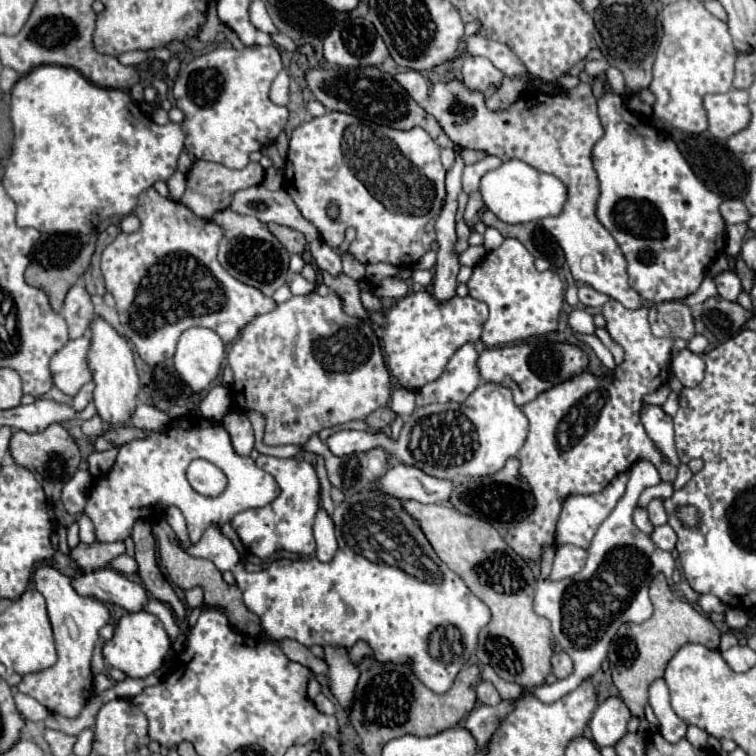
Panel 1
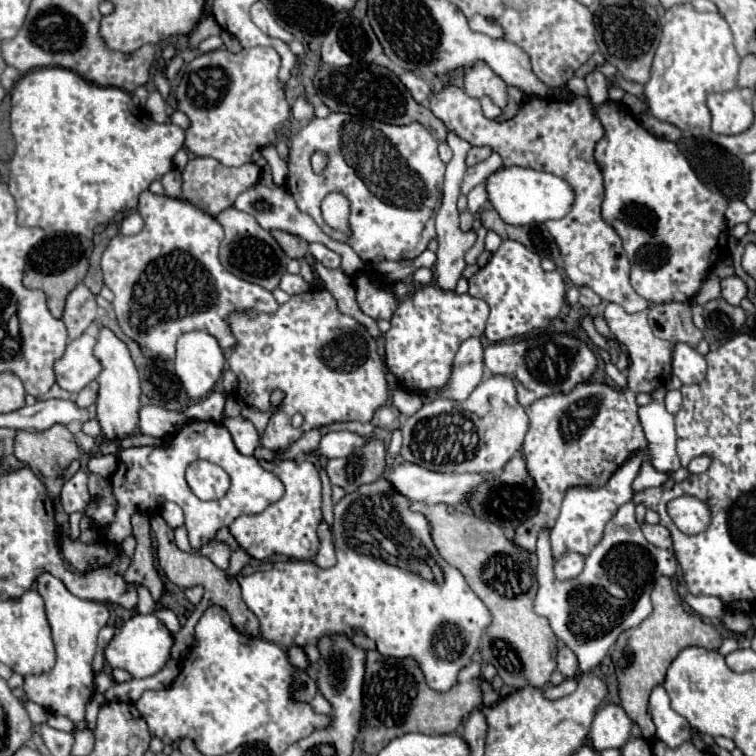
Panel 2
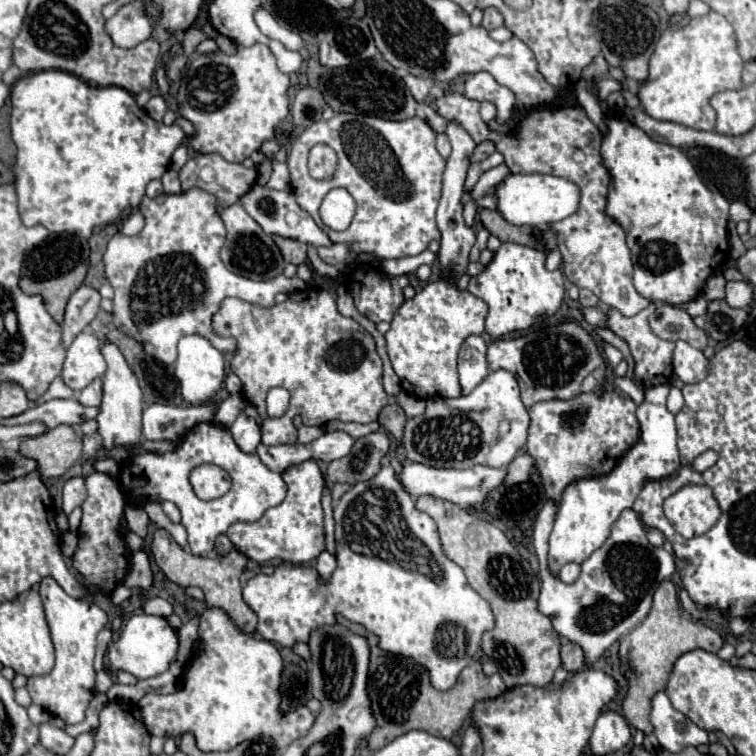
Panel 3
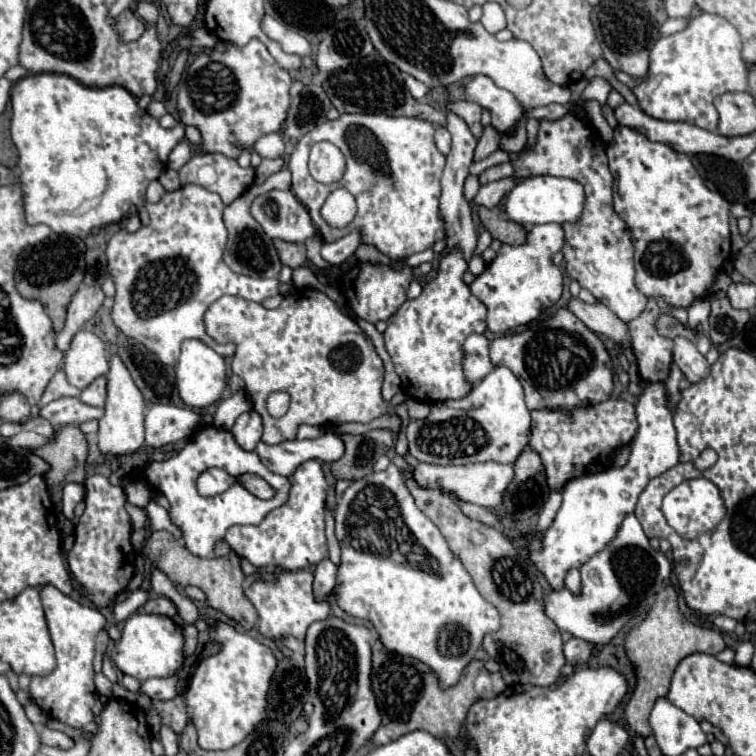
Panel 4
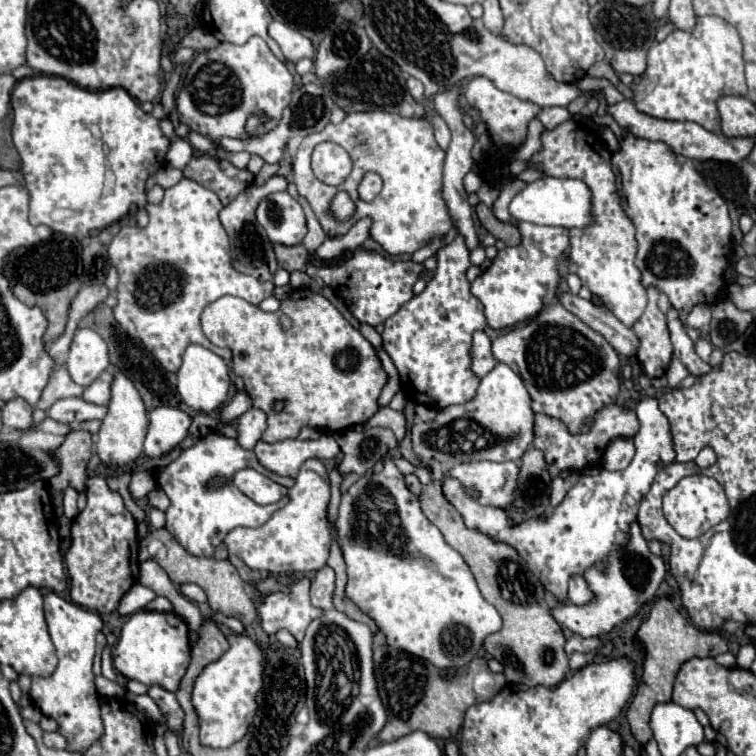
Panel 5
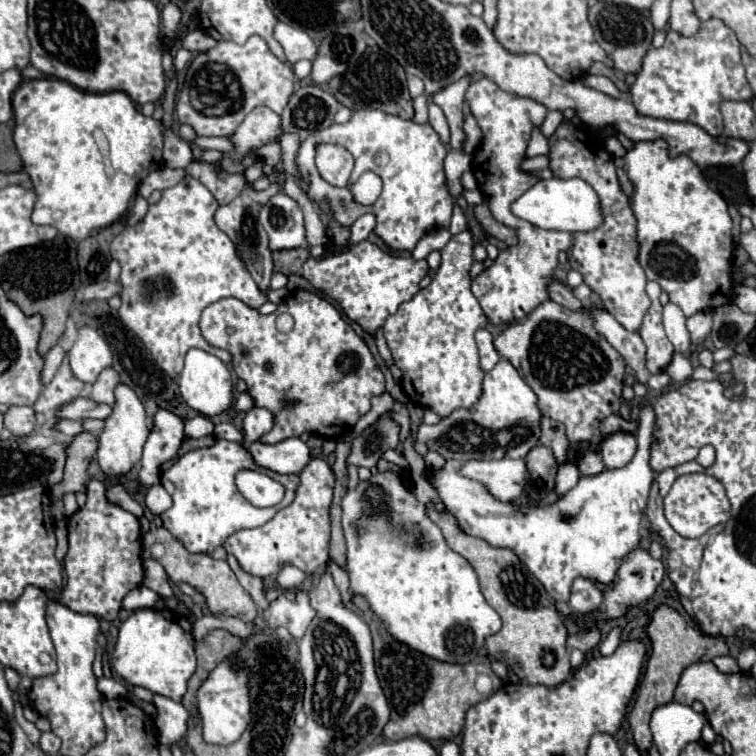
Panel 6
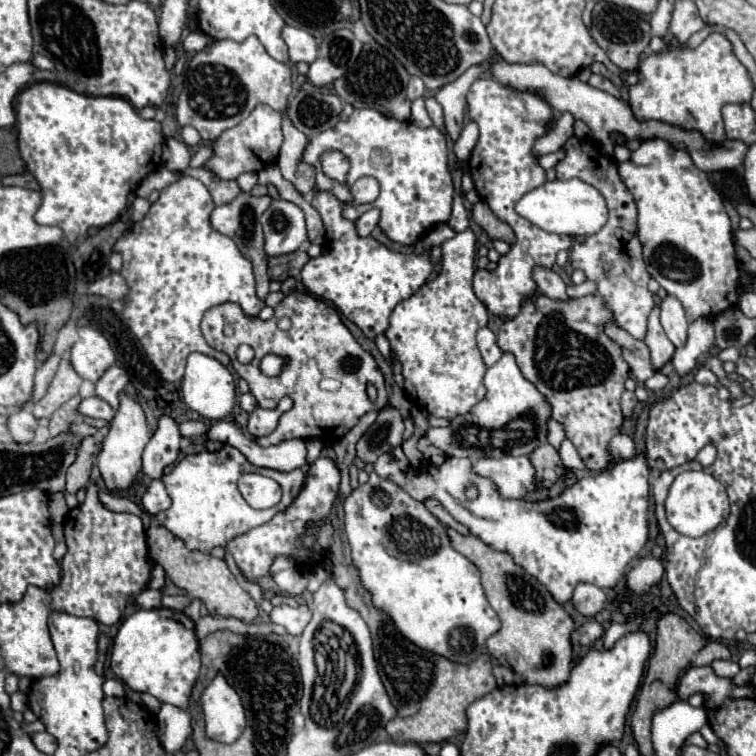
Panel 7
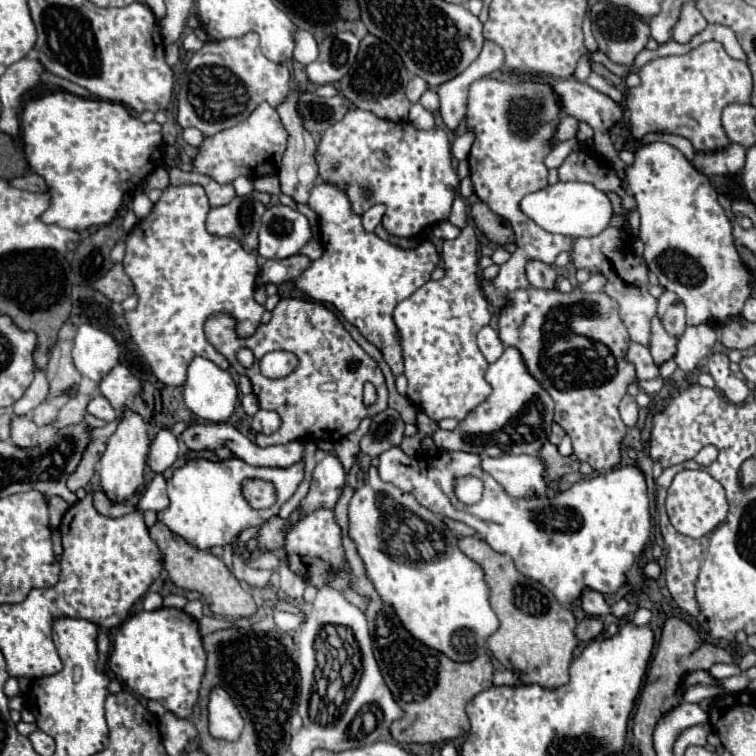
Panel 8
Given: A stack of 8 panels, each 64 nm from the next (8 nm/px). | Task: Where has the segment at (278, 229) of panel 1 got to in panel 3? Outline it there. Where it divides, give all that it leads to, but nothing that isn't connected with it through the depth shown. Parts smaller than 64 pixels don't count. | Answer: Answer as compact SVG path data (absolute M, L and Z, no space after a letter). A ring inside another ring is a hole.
M272 236L272 238L274 238L274 242L276 242L276 246L280 248L284 262L290 262L290 264L294 264L294 266L306 262L308 244L296 242L296 240L290 240L290 238L282 238L282 236Z

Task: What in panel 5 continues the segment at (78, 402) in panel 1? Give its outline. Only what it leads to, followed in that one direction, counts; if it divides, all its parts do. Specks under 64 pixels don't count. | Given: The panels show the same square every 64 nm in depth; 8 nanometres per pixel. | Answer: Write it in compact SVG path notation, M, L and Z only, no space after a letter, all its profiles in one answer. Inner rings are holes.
M104 370L104 374L100 374L100 378L96 378L96 382L92 382L84 390L82 398L86 402L92 402L92 404L108 404L110 402L110 384L112 384L112 378L114 378L114 374Z

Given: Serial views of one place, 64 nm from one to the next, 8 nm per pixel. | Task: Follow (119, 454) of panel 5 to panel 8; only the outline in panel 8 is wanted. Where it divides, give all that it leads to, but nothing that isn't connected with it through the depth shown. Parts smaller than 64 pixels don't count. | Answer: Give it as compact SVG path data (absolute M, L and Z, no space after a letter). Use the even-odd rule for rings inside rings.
M124 410L124 418L118 424L116 432L110 436L106 444L106 452L98 462L100 484L102 490L108 494L110 502L128 502L134 496L134 492L142 486L148 446L150 446L150 438L146 434L146 422L136 412Z

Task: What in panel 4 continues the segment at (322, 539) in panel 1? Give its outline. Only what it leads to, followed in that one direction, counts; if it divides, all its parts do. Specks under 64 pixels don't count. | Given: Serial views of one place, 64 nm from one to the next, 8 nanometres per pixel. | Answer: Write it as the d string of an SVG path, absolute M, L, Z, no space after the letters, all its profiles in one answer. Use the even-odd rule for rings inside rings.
M322 560L314 570L314 598L322 602L336 586L336 566L330 560Z

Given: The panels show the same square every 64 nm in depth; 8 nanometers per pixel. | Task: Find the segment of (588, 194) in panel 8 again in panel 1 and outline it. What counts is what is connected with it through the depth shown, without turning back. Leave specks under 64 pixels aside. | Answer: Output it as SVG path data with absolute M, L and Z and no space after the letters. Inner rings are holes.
M508 160L500 168L488 172L480 182L480 192L484 206L506 224L524 224L548 216L558 216L568 198L566 186L556 176L538 172L520 160Z

